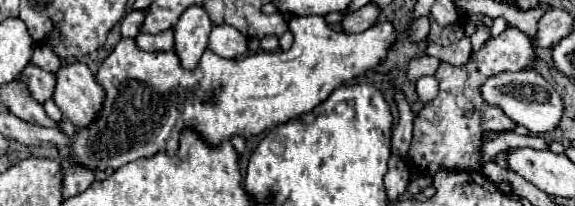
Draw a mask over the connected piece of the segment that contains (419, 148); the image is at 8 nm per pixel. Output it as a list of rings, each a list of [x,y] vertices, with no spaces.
[[[508,26],[500,36],[492,38],[486,46],[474,52],[466,66],[456,68],[442,62],[434,74],[440,92],[432,102],[424,104],[414,118],[414,136],[408,150],[408,160],[412,162],[412,166],[420,174],[430,174],[430,176],[434,176],[438,168],[476,170],[480,158],[478,148],[482,144],[482,132],[484,130],[504,132],[516,126],[512,120],[506,120],[506,116],[502,116],[498,108],[490,108],[488,104],[482,104],[482,96],[478,96],[478,88],[482,86],[482,80],[502,70],[528,70],[534,58],[536,58],[536,50],[532,46],[532,40],[526,34],[522,34],[518,28]]]

